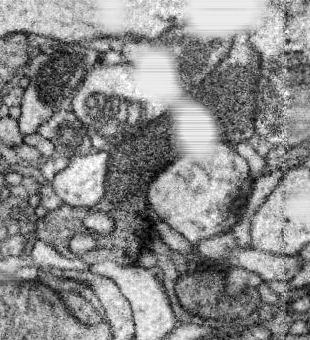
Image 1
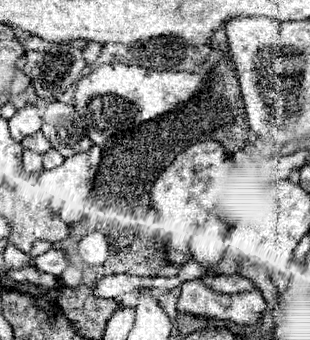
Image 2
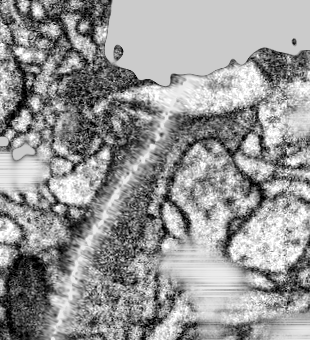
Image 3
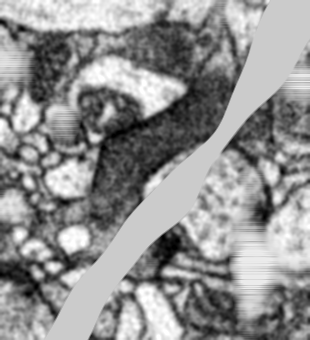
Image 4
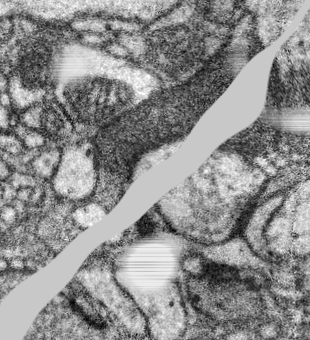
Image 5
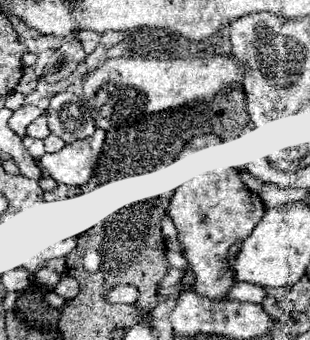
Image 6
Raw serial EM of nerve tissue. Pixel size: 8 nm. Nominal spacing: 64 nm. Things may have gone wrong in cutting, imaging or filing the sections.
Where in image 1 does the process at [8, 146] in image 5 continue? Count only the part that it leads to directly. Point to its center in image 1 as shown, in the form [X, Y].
[25, 153]

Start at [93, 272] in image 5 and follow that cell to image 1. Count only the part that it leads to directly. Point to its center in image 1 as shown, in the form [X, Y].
[119, 314]

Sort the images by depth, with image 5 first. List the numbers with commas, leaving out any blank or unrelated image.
5, 1, 4, 2, 6, 3

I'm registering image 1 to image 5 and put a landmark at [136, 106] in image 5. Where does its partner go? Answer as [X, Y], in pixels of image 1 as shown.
[152, 120]

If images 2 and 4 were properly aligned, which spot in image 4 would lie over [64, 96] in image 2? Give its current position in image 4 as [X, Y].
[61, 93]

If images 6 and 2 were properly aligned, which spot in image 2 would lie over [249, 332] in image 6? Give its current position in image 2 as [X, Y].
[252, 325]

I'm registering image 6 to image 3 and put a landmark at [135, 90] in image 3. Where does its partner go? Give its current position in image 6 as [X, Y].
[132, 70]

